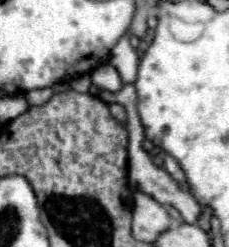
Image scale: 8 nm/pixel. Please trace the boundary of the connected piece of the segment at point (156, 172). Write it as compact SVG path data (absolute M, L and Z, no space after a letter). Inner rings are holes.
M125 85L119 93L115 93L115 101L121 103L127 111L127 131L129 131L129 185L133 191L141 191L141 193L147 193L151 195L155 201L159 201L161 205L173 205L179 213L181 213L181 219L185 223L197 223L197 219L201 217L201 211L203 207L197 203L197 199L191 195L191 191L179 187L163 167L155 165L151 155L143 149L143 125L139 121L139 115L137 115L137 93L135 93L135 85Z

